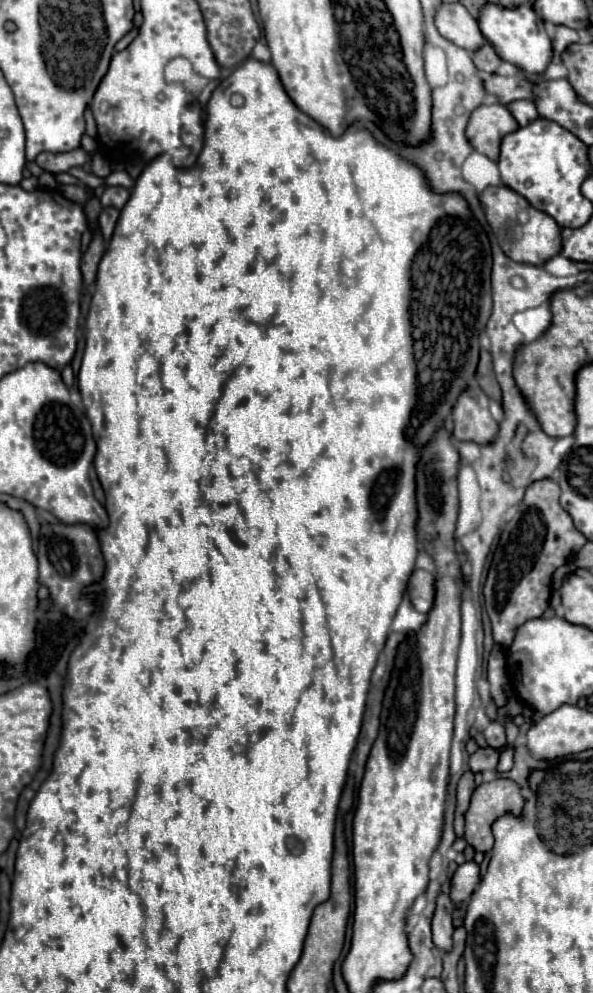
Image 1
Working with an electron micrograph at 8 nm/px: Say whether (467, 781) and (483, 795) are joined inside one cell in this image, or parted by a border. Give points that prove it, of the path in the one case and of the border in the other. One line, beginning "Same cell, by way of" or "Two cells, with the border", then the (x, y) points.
Two cells, with the border (463, 837), (465, 830), (464, 814), (466, 813), (468, 806), (470, 805), (470, 800), (472, 794), (474, 793), (474, 790), (476, 789), (476, 786)

